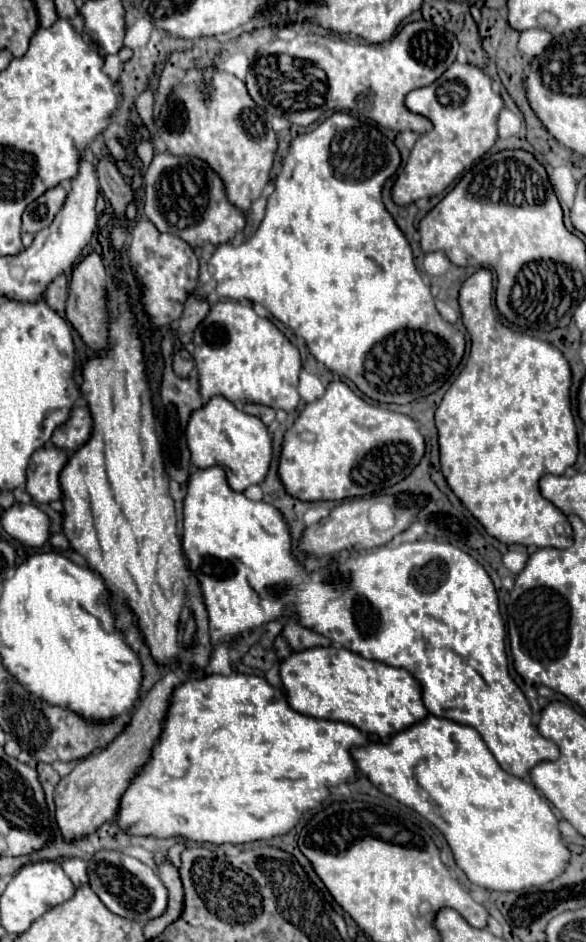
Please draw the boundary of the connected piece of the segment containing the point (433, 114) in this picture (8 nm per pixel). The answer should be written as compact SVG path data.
M453 62L453 66L433 84L409 92L405 106L407 110L429 118L433 130L419 136L405 168L399 172L391 188L395 204L411 204L419 198L441 194L463 170L481 158L497 140L495 120L503 108L503 100L491 90L491 80L481 68Z

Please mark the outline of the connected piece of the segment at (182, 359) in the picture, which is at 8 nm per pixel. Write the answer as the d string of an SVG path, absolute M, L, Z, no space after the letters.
M185 348L177 350L177 352L173 354L173 370L175 370L175 374L185 378L185 376L189 376L191 368L193 368L193 360L191 360L191 354L189 354Z

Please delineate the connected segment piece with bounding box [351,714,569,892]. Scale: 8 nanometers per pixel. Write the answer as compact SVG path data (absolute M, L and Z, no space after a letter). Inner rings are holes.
M429 714L421 722L389 736L387 742L373 742L353 748L351 756L373 786L397 802L413 808L441 830L455 862L473 884L489 890L515 892L551 882L563 872L569 860L569 850L561 842L557 816L551 812L549 804L535 790L535 786L529 786L527 782L501 770L475 728Z

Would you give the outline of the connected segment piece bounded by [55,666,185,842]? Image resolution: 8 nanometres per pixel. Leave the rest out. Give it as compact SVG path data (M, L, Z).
M173 666L167 672L167 676L161 678L153 686L153 690L147 692L141 704L133 710L131 722L125 726L125 730L107 748L79 760L75 768L65 778L61 778L61 782L55 788L55 822L65 842L73 842L93 834L103 822L109 822L117 814L121 794L129 786L137 768L147 762L151 746L155 744L161 732L161 722L169 706L169 696L173 688L183 680L185 672L179 666Z

